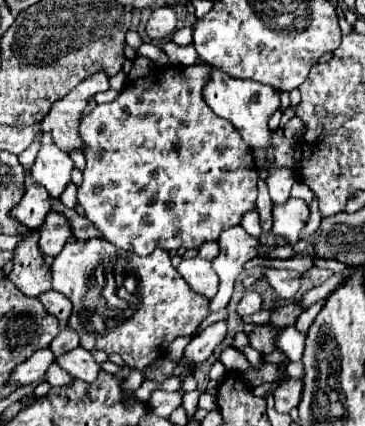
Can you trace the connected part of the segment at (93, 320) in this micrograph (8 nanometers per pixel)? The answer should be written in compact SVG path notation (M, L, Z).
M103 239L91 241L69 241L63 251L55 257L51 265L53 273L53 289L67 295L73 303L73 311L69 317L69 327L81 337L81 347L87 351L105 351L107 355L117 353L123 357L125 365L131 369L143 371L143 367L151 365L159 357L165 357L167 347L181 335L193 335L201 321L209 315L209 299L197 295L171 267L171 259L167 251L153 251L143 259L133 255L131 251L121 251Z

